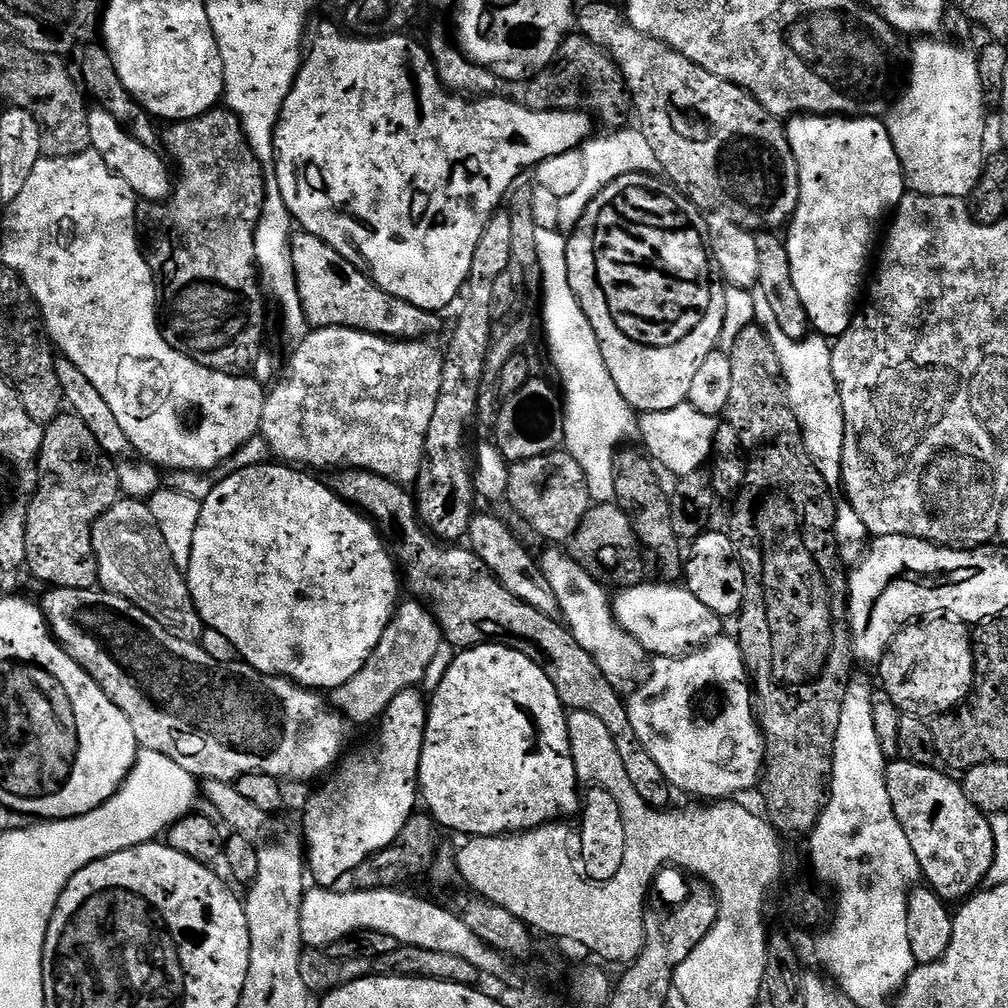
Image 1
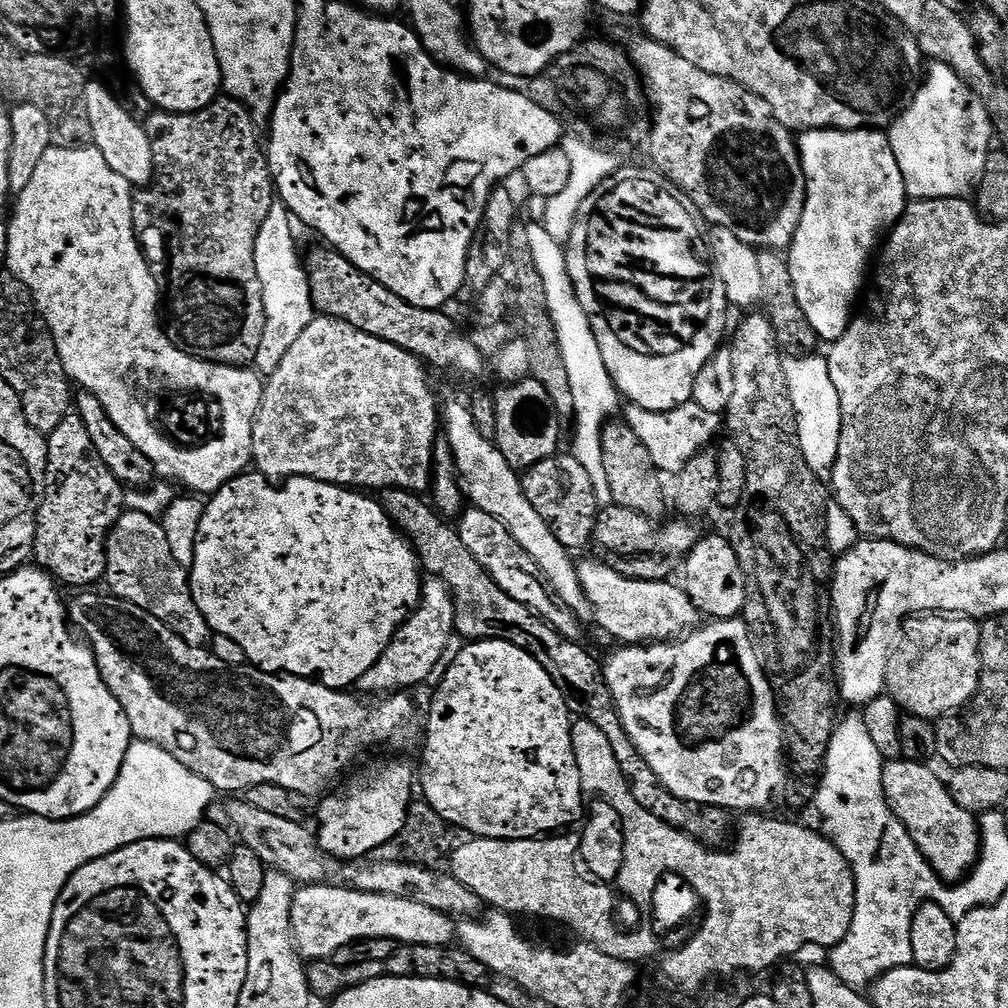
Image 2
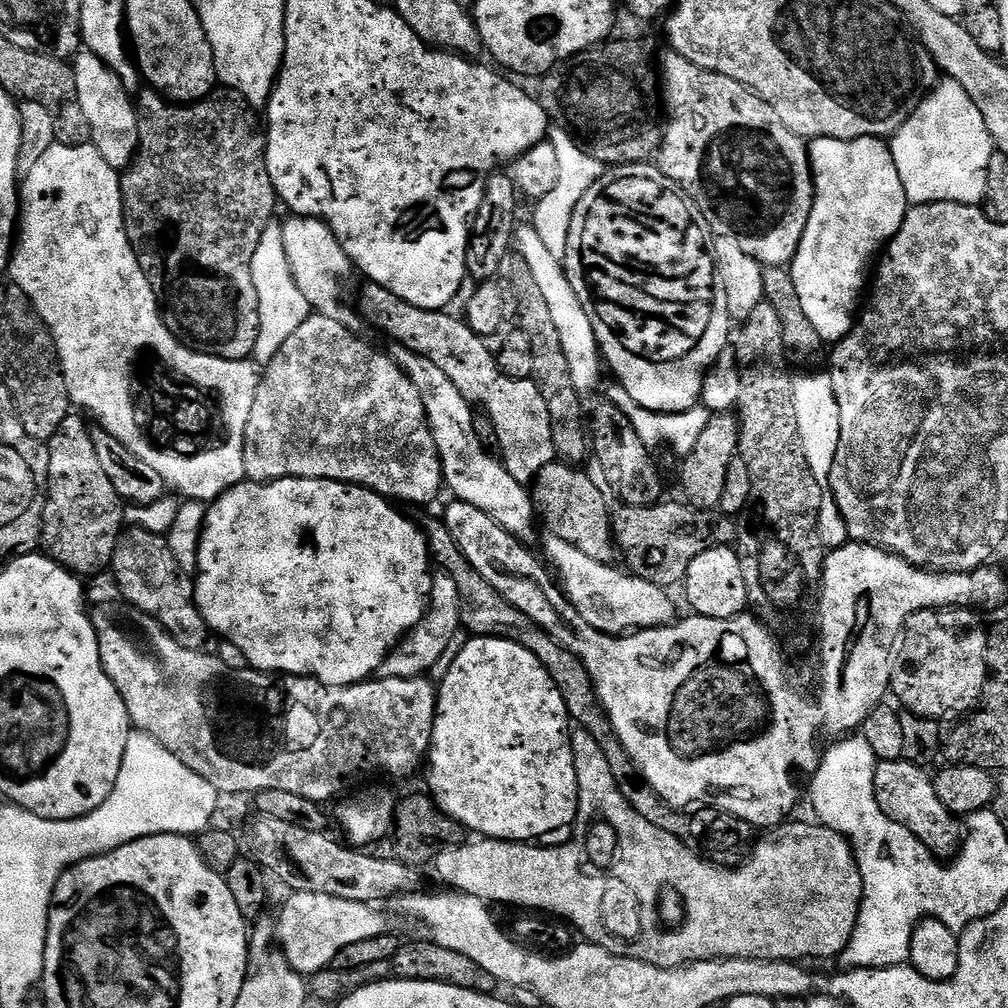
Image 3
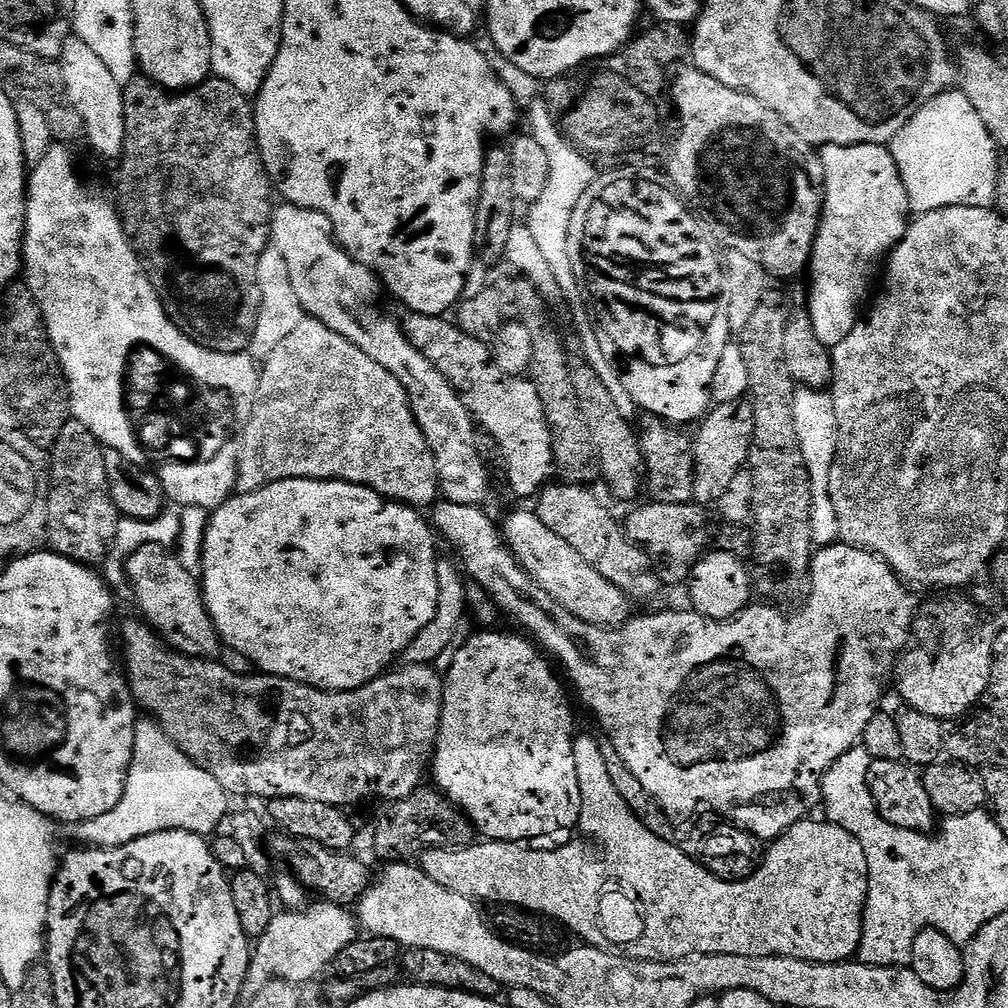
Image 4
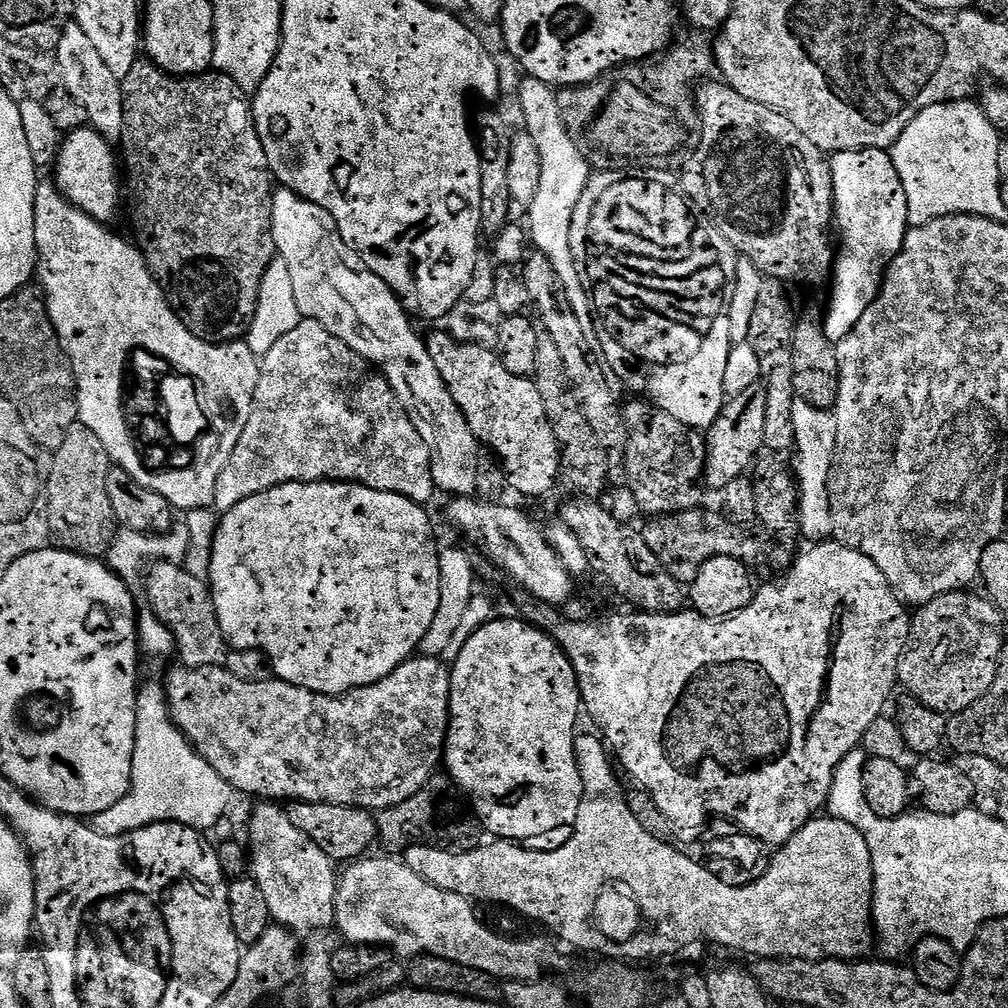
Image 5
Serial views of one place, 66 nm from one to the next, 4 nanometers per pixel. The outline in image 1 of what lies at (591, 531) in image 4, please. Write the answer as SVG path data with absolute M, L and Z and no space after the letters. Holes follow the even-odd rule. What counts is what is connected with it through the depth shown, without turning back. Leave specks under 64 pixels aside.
M567 450L547 452L538 458L515 461L508 469L509 504L542 539L556 546L564 546L578 530L582 518L588 513L590 497L588 479L582 466Z

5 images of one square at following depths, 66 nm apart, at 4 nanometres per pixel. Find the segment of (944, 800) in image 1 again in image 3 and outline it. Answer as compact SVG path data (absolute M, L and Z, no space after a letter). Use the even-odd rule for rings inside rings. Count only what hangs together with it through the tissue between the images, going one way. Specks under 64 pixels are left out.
M881 760L874 774L874 794L878 806L882 806L890 819L906 826L922 846L926 846L938 858L948 858L962 843L962 824L956 815L938 799L932 785L933 777L927 776L925 769L909 760Z

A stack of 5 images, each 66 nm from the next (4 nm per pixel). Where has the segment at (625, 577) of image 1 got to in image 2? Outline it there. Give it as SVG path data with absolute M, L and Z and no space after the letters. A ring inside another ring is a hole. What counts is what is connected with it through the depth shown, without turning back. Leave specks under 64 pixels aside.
M604 506L596 517L596 529L592 532L591 543L596 544L599 559L626 578L635 580L667 581L677 575L684 559L694 545L702 539L702 532L695 528L688 518L671 518L663 522L648 520L629 508Z

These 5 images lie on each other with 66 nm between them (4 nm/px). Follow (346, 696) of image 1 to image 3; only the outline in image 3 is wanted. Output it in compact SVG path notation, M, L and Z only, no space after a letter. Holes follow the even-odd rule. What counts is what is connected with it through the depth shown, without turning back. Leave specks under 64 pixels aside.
M440 570L432 577L432 598L428 602L428 612L396 643L396 648L382 662L378 673L379 679L386 678L414 678L431 673L434 662L442 658L453 647L452 639L456 636L456 631L461 631L460 622L460 599L458 598L458 582L450 578L450 574Z

